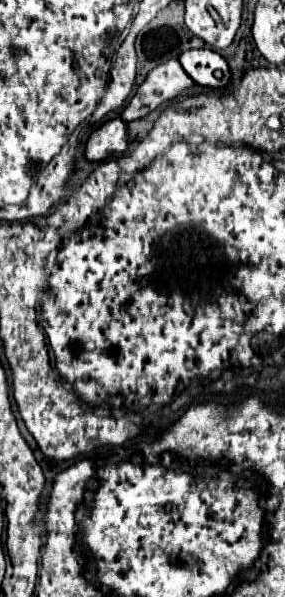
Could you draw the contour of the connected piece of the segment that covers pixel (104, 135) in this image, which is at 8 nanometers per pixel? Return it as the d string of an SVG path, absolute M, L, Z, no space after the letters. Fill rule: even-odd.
M115 118L115 120L107 120L99 130L95 130L89 136L85 156L87 160L101 162L111 156L123 154L127 146L129 146L127 124L121 118Z

